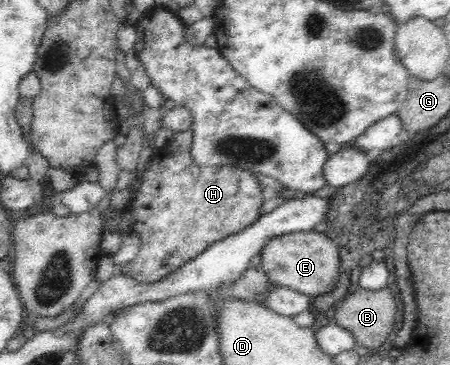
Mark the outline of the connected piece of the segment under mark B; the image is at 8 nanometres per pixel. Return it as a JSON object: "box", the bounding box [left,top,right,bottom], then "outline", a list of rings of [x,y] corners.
{"box":[329,286,397,349],"outline":[[[355,286],[330,311],[329,316],[332,323],[353,334],[354,344],[373,349],[381,346],[387,335],[392,332],[397,311],[397,301],[388,288],[371,291]]]}

